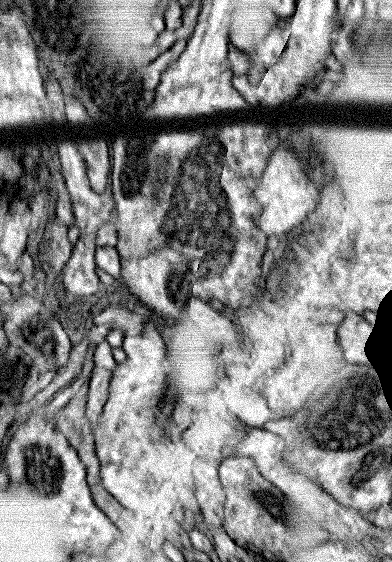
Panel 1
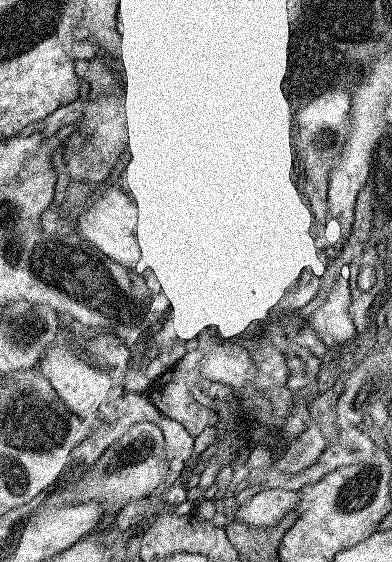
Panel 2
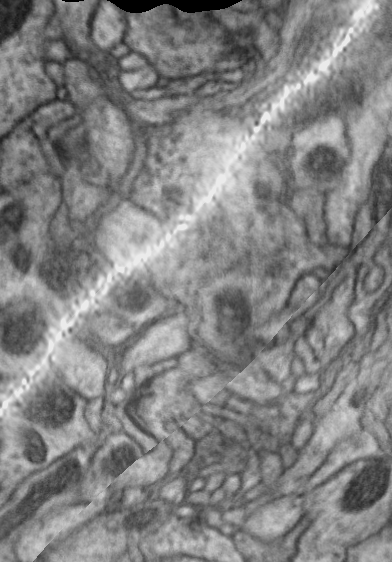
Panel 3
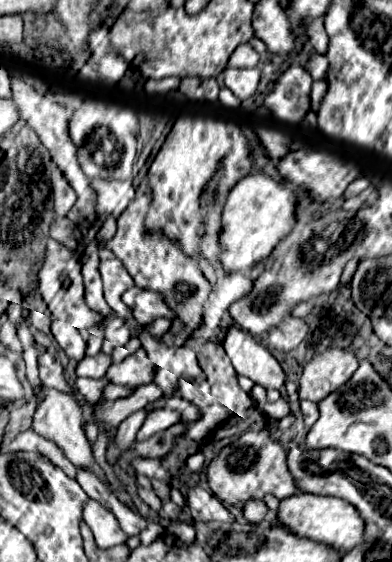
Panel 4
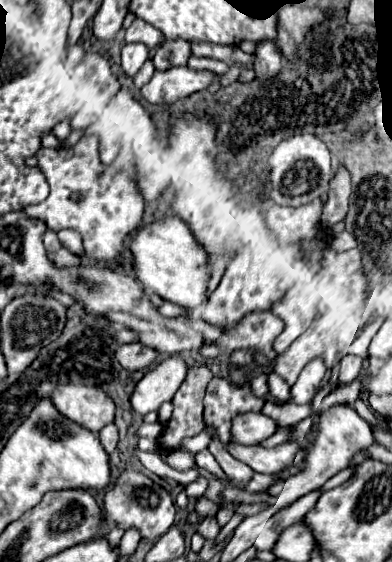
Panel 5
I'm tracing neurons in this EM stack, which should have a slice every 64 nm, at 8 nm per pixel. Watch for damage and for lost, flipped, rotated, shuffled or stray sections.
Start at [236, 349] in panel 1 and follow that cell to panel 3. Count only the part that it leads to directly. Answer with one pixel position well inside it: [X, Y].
[143, 374]

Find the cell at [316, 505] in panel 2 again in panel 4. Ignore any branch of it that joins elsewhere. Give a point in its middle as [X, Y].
[32, 494]

